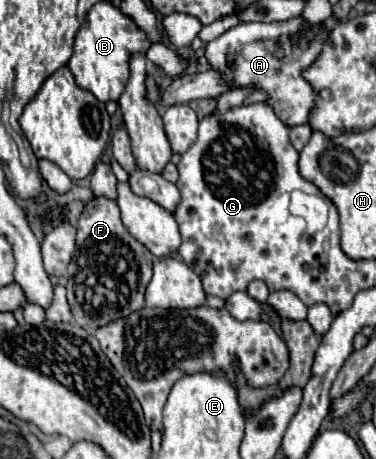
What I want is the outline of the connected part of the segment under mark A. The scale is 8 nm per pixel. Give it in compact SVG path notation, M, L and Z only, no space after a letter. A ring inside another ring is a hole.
M301 16L289 18L285 22L243 22L237 28L227 30L217 40L209 42L205 48L205 58L209 60L209 66L217 72L221 72L227 78L235 78L235 82L229 82L229 88L247 88L247 90L263 90L267 94L267 104L273 108L277 118L293 128L299 124L309 124L309 114L315 106L315 100L319 92L311 88L311 84L303 78L303 72L317 60L321 54L323 42L329 38L329 30L323 28L323 24L309 26Z

